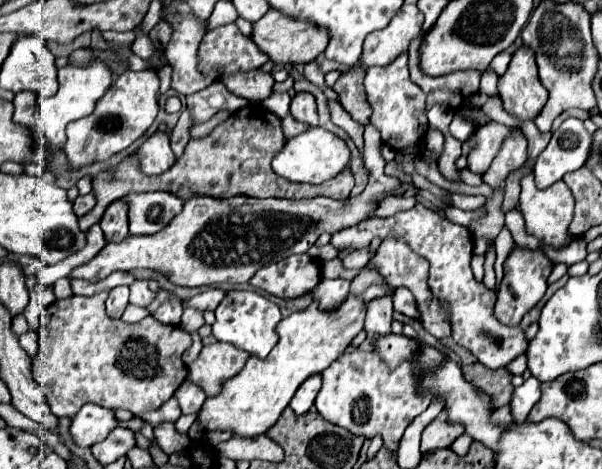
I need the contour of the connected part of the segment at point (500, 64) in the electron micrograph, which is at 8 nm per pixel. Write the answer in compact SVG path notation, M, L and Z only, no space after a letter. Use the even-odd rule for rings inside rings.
M503 51L503 53L499 53L499 55L493 59L493 63L491 63L491 69L493 69L497 75L503 75L503 73L507 71L509 63L511 63L511 53Z

